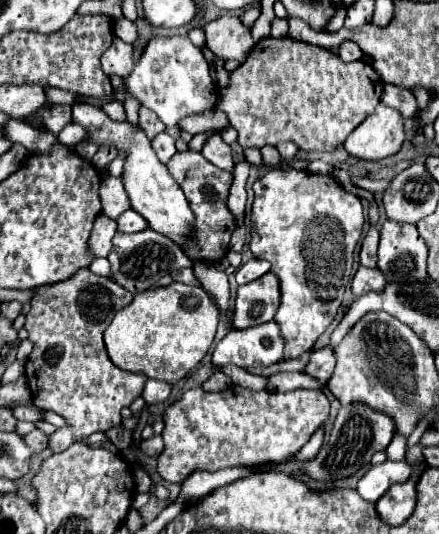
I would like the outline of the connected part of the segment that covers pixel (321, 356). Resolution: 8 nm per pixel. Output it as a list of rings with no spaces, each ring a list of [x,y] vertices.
[[[321,348],[321,350],[311,352],[309,362],[303,368],[303,372],[315,378],[319,384],[327,384],[329,374],[333,372],[333,366],[335,366],[335,358],[333,358],[331,348]]]

